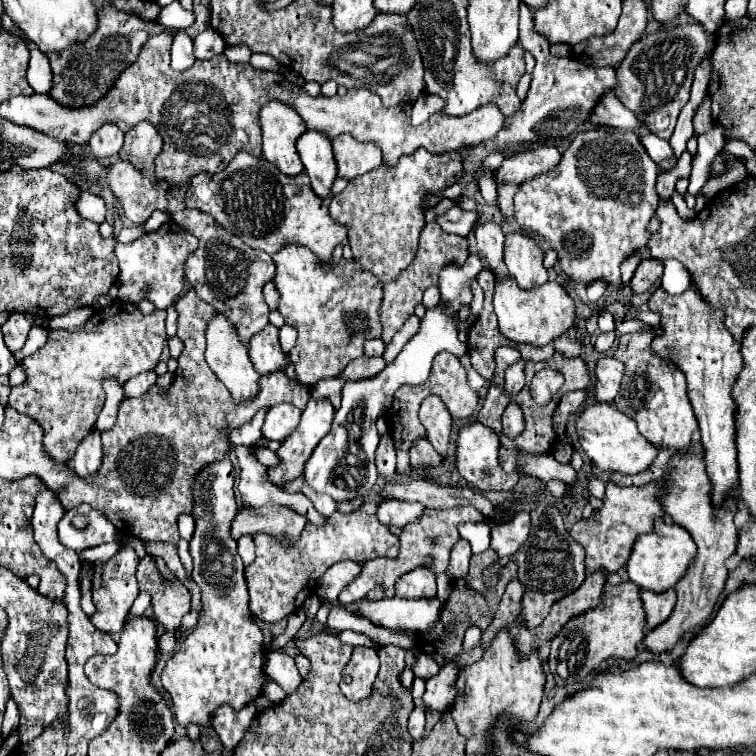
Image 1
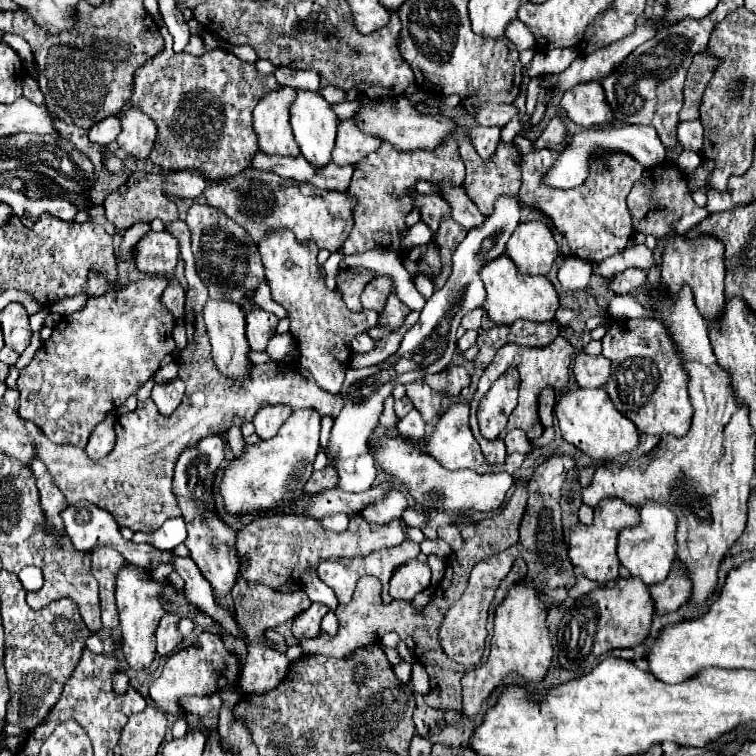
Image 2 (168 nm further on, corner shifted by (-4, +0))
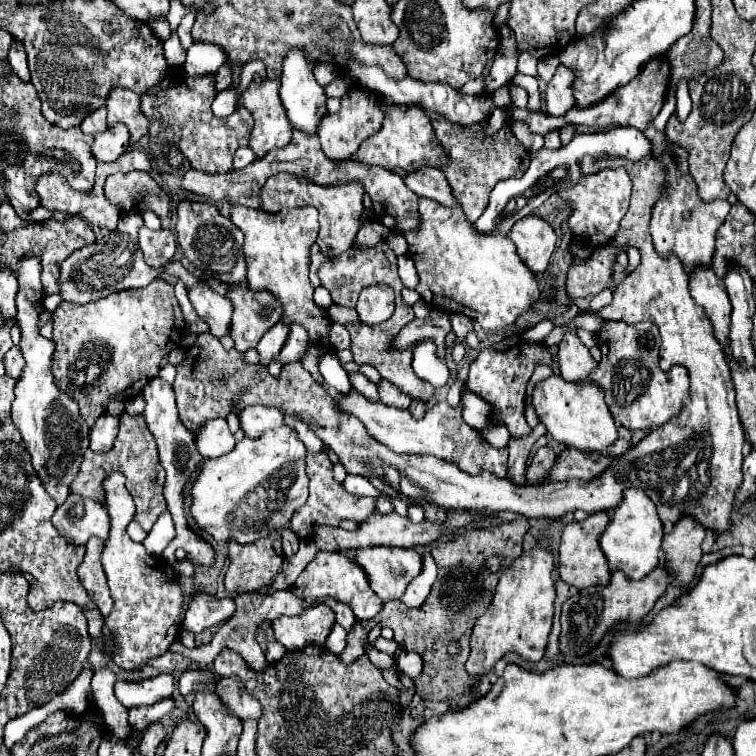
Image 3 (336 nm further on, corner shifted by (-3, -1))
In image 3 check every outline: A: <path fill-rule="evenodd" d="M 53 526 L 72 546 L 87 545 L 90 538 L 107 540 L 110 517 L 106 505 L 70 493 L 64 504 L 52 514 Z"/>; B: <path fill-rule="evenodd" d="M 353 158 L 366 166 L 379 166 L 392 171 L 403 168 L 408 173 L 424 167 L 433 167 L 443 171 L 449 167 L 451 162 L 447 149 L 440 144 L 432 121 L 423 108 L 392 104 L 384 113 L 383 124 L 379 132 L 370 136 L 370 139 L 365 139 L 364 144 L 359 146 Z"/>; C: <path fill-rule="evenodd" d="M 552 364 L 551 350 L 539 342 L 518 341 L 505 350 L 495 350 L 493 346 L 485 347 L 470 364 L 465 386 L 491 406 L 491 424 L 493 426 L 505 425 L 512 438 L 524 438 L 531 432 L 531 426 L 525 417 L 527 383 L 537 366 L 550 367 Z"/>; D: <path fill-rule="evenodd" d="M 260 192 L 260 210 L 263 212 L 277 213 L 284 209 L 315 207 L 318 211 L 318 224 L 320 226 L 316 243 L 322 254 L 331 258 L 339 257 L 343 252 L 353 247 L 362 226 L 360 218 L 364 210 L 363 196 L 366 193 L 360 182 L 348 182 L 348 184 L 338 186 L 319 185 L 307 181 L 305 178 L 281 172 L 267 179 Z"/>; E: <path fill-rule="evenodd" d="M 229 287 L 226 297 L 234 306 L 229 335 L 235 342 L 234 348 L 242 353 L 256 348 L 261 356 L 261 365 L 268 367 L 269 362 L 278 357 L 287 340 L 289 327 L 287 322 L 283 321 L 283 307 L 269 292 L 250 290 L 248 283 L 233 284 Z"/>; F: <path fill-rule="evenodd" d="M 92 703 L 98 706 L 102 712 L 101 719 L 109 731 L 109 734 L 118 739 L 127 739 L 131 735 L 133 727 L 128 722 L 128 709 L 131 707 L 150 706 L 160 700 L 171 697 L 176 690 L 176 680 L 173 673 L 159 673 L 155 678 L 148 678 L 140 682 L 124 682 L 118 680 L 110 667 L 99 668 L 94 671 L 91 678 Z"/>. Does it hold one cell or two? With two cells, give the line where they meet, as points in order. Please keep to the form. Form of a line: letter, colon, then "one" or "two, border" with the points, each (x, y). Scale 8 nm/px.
A: one
B: one
C: one
D: one
E: two, border (282, 321), (277, 321), (262, 336), (256, 347)
F: two, border (118, 680), (113, 687), (114, 695), (128, 708)

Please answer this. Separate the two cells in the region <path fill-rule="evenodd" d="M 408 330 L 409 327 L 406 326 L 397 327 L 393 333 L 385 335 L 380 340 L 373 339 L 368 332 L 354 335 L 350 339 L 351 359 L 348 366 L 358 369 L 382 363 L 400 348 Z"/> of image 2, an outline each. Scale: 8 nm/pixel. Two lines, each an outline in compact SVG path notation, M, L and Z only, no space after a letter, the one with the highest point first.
M406 326L397 327L397 329L393 330L393 333L389 333L380 340L377 340L377 346L370 352L351 352L351 359L348 361L348 366L358 369L382 363L388 357L394 355L396 350L400 348L403 337L405 337L408 330L409 327Z
M359 333L350 339L351 352L366 353L376 347L377 340L373 339L366 333Z

